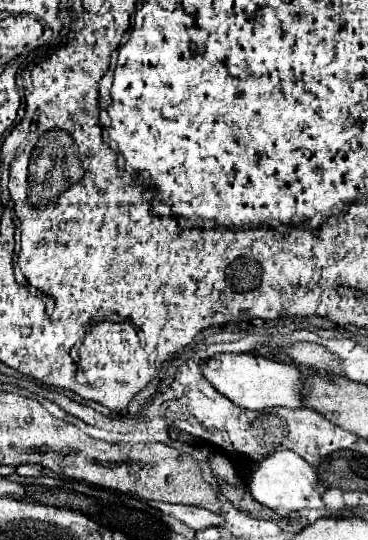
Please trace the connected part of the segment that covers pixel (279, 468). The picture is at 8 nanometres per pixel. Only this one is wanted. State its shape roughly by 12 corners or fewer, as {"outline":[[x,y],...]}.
{"outline":[[282,450],[258,462],[248,490],[296,514],[322,508],[326,486],[304,458]]}

